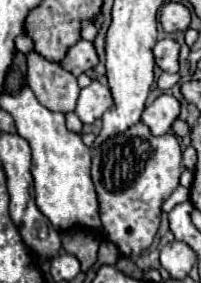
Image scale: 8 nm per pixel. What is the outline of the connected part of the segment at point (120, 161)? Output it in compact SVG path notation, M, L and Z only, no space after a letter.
M141 122L93 150L91 178L97 190L101 228L123 256L139 256L151 246L161 222L161 204L179 186L179 174L181 146L175 134L153 136Z

